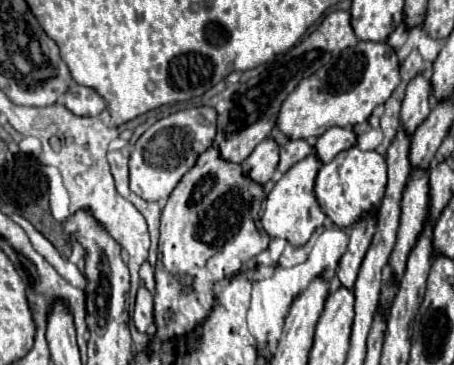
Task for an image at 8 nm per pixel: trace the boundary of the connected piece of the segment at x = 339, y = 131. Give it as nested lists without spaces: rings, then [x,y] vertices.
[[[330,128],[328,132],[324,132],[324,136],[318,138],[316,154],[322,164],[328,164],[336,154],[356,146],[356,140],[358,136],[352,128]]]

